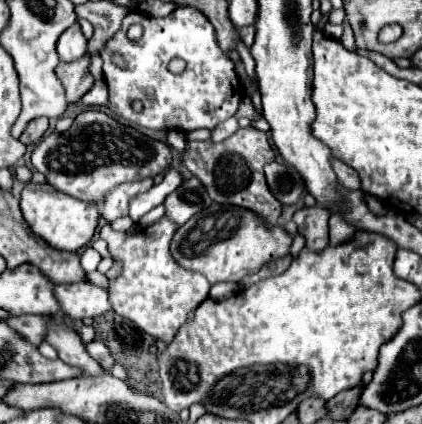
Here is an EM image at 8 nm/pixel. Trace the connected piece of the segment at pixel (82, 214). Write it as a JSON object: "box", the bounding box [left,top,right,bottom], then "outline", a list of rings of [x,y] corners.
{"box":[21,184,99,252],"outline":[[[25,184],[21,192],[21,212],[27,220],[29,228],[43,238],[49,246],[55,246],[57,250],[77,252],[81,250],[93,236],[99,220],[99,206],[93,202],[83,202],[71,196],[65,196],[63,192],[57,192],[49,184]]]}

